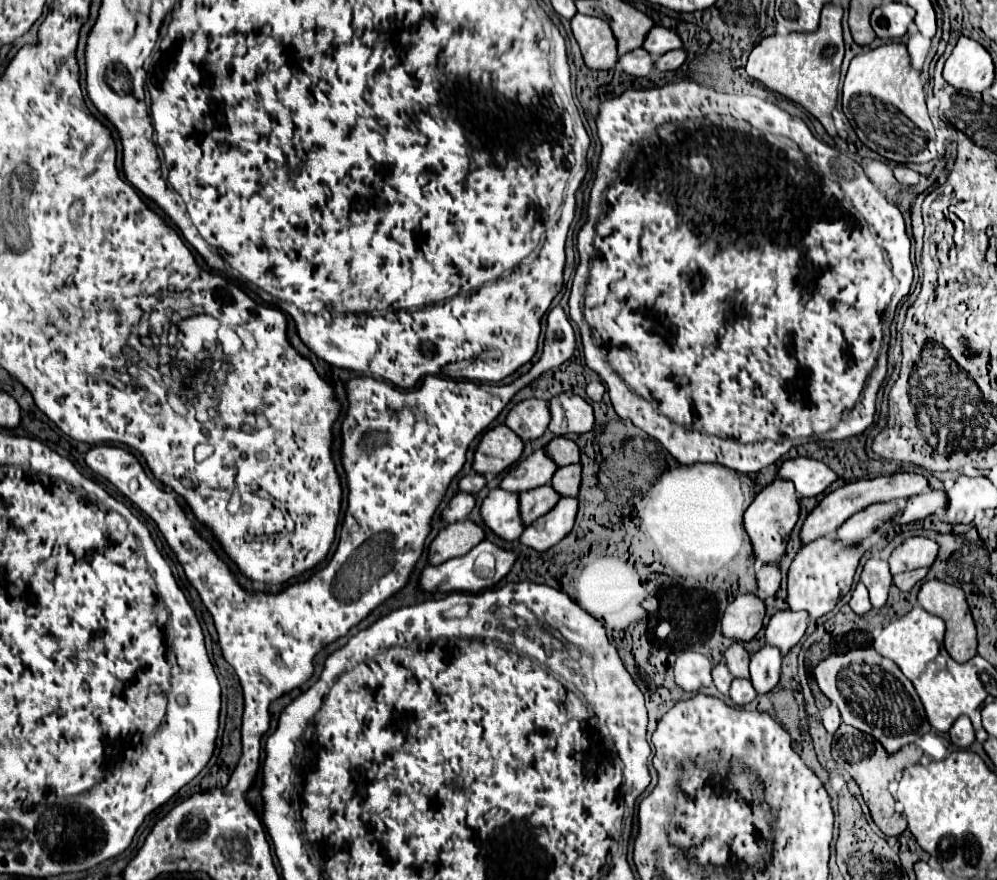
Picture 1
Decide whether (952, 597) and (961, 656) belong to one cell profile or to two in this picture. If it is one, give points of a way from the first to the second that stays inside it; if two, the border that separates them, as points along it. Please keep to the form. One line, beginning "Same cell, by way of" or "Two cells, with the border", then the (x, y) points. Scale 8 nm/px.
Same cell, by way of (963, 627)

